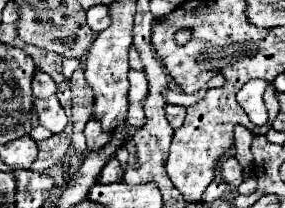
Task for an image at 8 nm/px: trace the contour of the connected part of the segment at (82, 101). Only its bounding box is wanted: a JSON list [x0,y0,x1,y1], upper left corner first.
[70,69,94,159]

